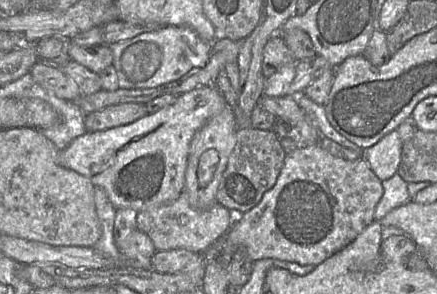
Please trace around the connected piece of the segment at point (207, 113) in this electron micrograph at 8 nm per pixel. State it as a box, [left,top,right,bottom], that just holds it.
[59,85,228,212]

